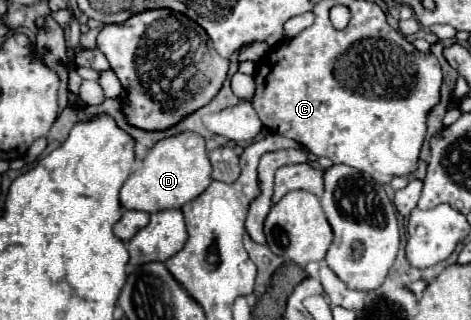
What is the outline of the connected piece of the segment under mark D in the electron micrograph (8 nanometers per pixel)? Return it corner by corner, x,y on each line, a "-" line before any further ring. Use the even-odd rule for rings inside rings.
182,132
172,138
160,140
142,160
142,168
138,168
120,190
120,204
124,210
140,210
140,212
162,212
170,208
182,208
186,202
200,196
208,184
212,166
206,154
204,138
196,132

